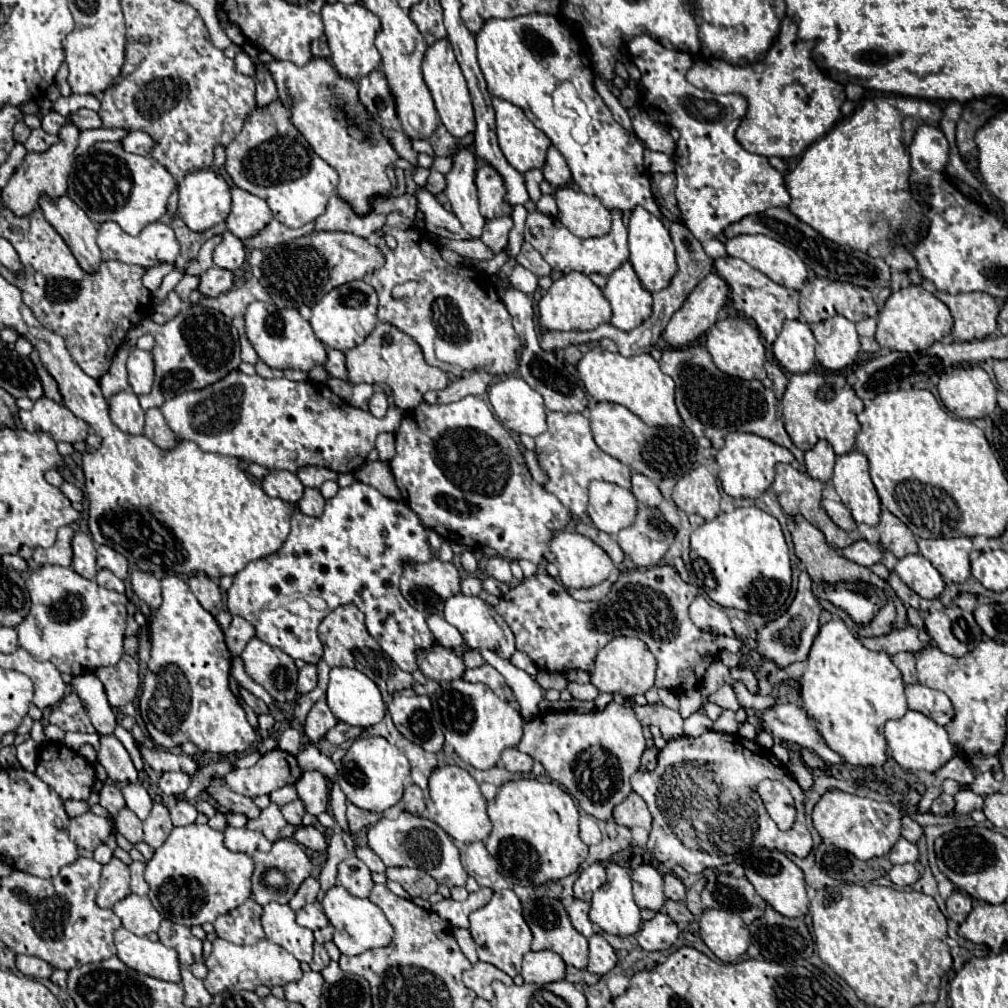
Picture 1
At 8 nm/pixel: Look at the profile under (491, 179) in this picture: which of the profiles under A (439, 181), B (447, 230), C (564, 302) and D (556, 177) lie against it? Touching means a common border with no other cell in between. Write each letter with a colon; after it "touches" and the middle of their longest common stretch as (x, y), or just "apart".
A: apart
B: apart
C: apart
D: apart

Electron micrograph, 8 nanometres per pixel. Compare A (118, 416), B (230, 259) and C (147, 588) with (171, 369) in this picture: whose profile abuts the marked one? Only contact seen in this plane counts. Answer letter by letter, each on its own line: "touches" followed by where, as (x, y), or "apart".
A: touches (140, 403)
B: apart
C: apart

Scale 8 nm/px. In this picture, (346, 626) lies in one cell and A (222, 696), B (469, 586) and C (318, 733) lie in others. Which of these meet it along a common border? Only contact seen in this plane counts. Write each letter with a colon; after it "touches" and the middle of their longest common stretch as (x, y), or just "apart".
A: apart
B: apart
C: touches (310, 709)

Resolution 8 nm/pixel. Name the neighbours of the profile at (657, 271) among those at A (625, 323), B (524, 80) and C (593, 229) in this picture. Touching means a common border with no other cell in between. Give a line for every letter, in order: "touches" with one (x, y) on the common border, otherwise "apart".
A: touches (638, 278)
B: touches (648, 212)
C: apart

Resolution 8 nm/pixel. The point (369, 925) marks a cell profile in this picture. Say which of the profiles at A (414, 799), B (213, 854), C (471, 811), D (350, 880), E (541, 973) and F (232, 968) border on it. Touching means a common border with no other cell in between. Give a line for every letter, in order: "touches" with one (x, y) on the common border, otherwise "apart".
A: apart
B: apart
C: apart
D: touches (350, 893)
E: apart
F: apart

